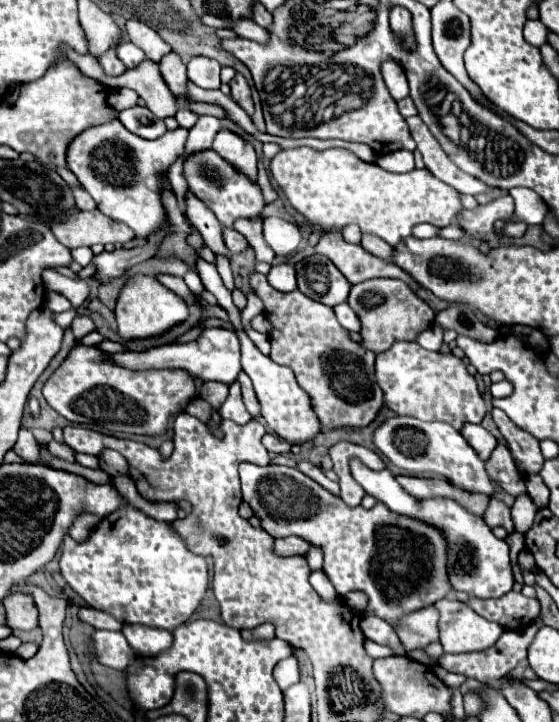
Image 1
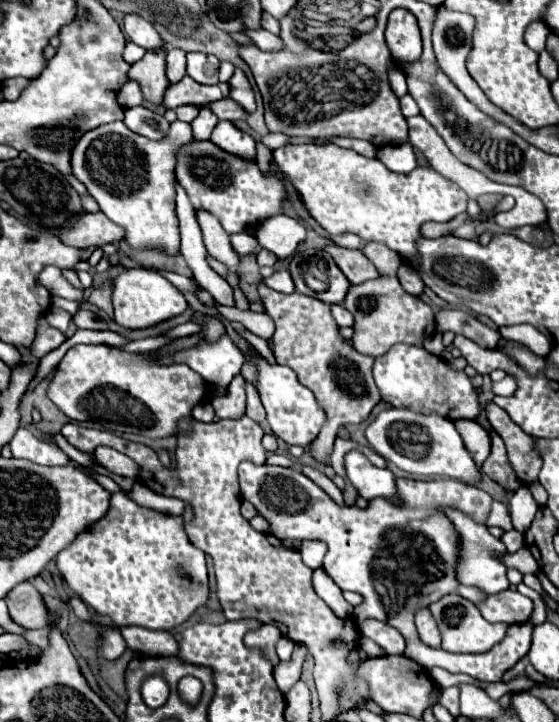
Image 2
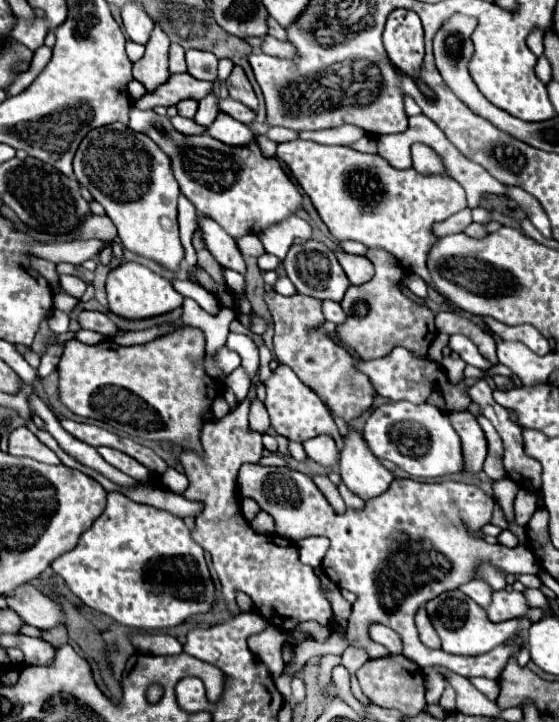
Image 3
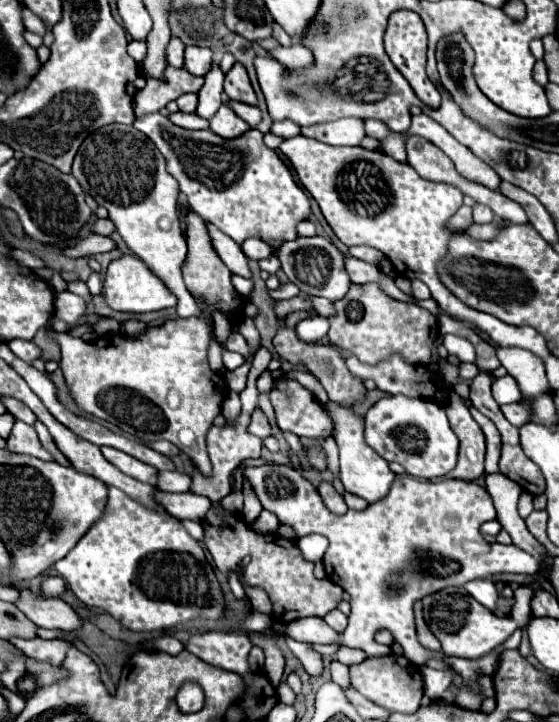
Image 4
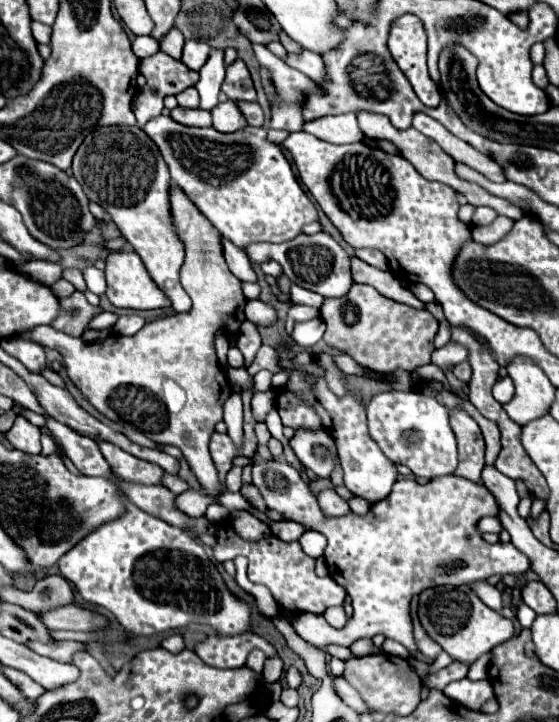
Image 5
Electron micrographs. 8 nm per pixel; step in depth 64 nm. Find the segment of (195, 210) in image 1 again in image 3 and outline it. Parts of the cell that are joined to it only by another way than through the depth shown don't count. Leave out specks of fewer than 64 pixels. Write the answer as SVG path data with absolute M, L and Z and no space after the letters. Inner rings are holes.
M200 218L200 230L204 234L206 250L216 258L216 262L220 262L220 266L236 270L240 274L246 272L242 252L238 250L234 238L220 228L220 224L216 224L212 218Z

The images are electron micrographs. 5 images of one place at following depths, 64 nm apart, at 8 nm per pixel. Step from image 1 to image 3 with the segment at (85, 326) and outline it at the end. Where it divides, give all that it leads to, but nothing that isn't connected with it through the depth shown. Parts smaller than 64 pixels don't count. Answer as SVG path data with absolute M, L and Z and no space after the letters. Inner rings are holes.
M80 312L78 322L80 322L80 328L94 330L94 332L100 332L104 336L110 336L110 334L114 334L118 330L114 326L114 322L102 312Z

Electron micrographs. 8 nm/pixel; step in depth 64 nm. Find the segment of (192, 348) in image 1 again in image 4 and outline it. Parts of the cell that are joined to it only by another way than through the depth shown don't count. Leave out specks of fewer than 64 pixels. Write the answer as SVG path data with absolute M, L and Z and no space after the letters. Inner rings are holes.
M224 350L222 360L224 360L224 368L226 368L226 370L236 370L238 366L244 364L244 358L242 358L240 354L236 354L236 352L228 352L228 350Z

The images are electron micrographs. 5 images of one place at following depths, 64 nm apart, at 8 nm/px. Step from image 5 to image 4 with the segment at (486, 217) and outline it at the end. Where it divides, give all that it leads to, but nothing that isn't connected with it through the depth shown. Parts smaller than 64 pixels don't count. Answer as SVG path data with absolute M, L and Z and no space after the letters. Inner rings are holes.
M480 204L474 206L474 222L478 222L478 224L482 224L482 222L494 222L494 218L496 218L496 214L490 208L480 206Z

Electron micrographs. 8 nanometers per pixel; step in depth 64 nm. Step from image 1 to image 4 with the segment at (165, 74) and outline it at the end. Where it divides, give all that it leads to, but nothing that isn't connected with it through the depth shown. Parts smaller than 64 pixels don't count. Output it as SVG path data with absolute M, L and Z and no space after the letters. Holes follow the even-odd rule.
M172 38L166 48L166 56L168 56L170 66L174 66L174 68L184 66L184 44L178 42L178 38Z

